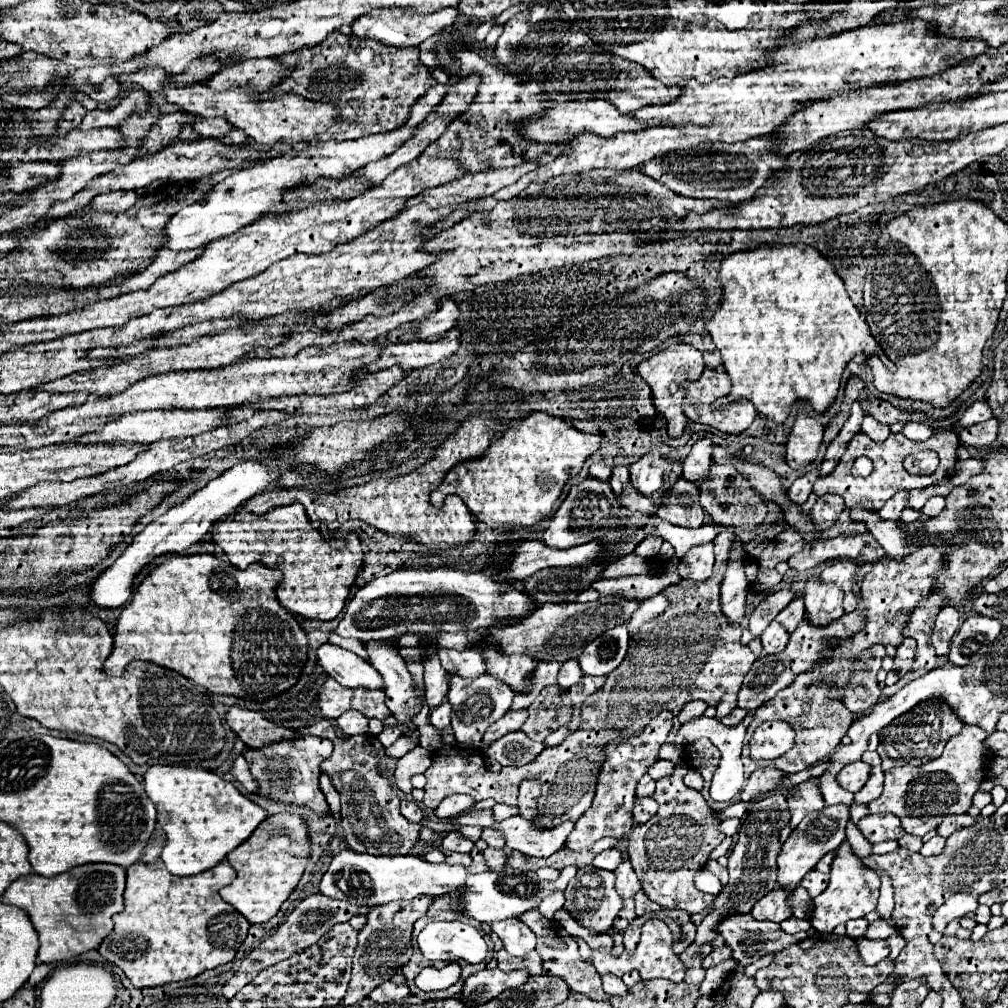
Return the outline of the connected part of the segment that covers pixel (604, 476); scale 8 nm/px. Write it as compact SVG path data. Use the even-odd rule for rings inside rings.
M596 460L592 466L590 466L590 476L596 478L596 480L602 480L602 482L608 482L610 478L610 466L606 466L602 460Z

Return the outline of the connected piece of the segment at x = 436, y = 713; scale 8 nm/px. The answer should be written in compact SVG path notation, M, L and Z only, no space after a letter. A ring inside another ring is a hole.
M442 702L436 710L432 710L430 722L432 722L438 730L448 728L448 726L450 726L450 704L448 704L448 702Z

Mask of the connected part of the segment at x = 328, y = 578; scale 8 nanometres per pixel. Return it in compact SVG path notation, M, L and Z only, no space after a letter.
M300 504L280 506L264 516L250 512L234 514L232 518L214 524L212 536L238 570L246 570L254 562L282 570L284 580L278 586L278 602L302 618L334 620L342 612L358 570L364 564L362 554L334 550L328 540L312 528L312 522L306 518Z

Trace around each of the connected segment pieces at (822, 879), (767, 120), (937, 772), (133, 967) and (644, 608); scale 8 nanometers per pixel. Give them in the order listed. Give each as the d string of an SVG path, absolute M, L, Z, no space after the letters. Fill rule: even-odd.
M812 870L812 872L806 874L806 878L800 882L800 886L804 886L808 890L810 898L816 898L820 892L826 890L826 886L828 886L828 874Z
M910 18L892 24L870 24L864 28L848 30L828 38L814 38L810 42L792 44L774 50L778 64L738 74L736 78L714 78L706 84L688 80L682 96L664 106L644 106L636 112L638 118L668 120L668 126L654 126L640 132L614 134L610 138L598 138L596 134L580 134L570 142L570 152L556 158L550 164L538 166L534 172L522 176L516 184L498 190L496 196L464 202L474 212L490 210L500 200L512 200L532 182L548 182L560 174L580 174L594 168L636 168L638 164L662 156L666 152L694 148L698 144L712 142L742 142L754 136L766 136L778 132L786 124L790 114L804 110L806 104L828 98L832 92L846 92L858 88L870 88L876 84L900 84L906 80L932 76L948 70L962 60L976 58L986 50L986 42L966 42L962 38L950 38L934 30L934 22Z
M964 726L958 736L946 742L940 758L924 766L898 766L888 770L882 796L868 804L870 814L892 812L902 820L908 834L924 836L926 832L938 828L944 816L968 812L972 806L972 796L986 780L984 770L990 764L988 760L992 760L992 750L984 746L986 738L986 732L978 730L978 726Z
M158 832L148 842L144 862L136 866L136 874L132 874L132 866L126 870L126 908L122 914L114 916L116 926L98 948L108 962L124 970L136 988L154 988L188 980L204 970L232 962L250 928L250 922L218 894L220 888L234 880L234 868L228 862L220 862L202 874L174 876L162 866L156 850L150 850L160 846L160 838L164 838L164 834ZM132 880L148 888L130 888Z
M656 594L654 598L642 602L640 608L638 608L638 610L632 614L632 618L628 620L628 632L630 632L630 634L636 634L638 628L640 628L644 622L660 616L666 606L668 606L668 600L666 600L662 594Z

